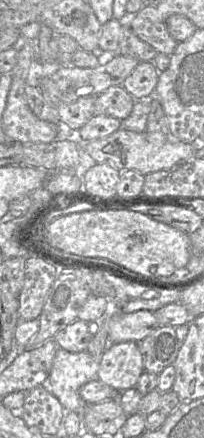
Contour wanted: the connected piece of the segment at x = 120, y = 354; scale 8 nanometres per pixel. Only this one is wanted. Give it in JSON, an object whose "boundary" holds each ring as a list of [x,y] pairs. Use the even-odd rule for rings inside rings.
{"boundary":[[[139,342],[110,343],[100,358],[98,379],[123,392],[135,387],[144,371]]]}

